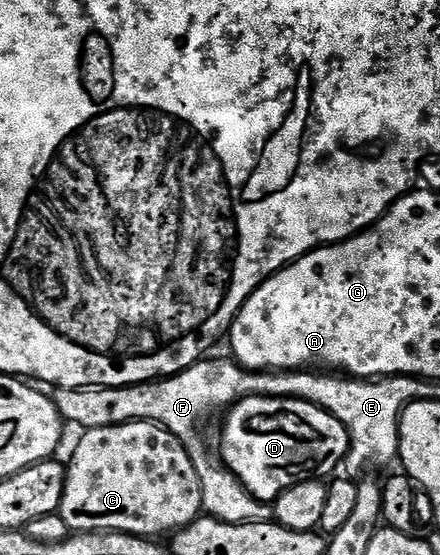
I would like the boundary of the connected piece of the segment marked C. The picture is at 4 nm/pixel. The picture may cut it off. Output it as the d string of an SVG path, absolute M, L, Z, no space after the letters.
M125 422L119 426L96 428L81 435L66 466L60 519L67 531L87 534L93 530L115 530L153 539L154 534L173 535L192 524L203 513L200 476L190 459L190 451L172 432L157 422Z

